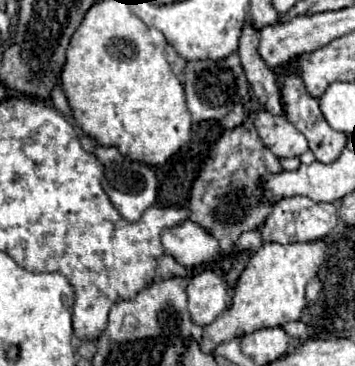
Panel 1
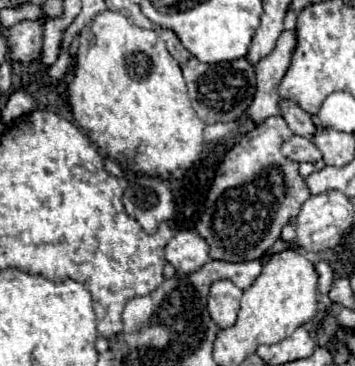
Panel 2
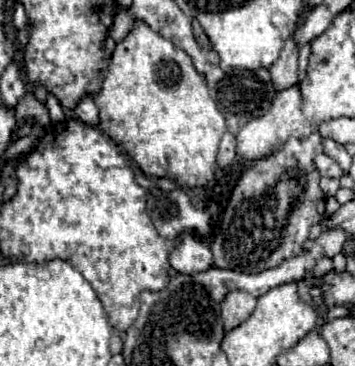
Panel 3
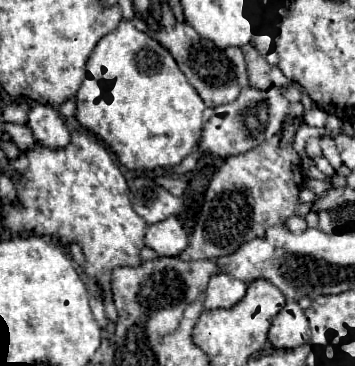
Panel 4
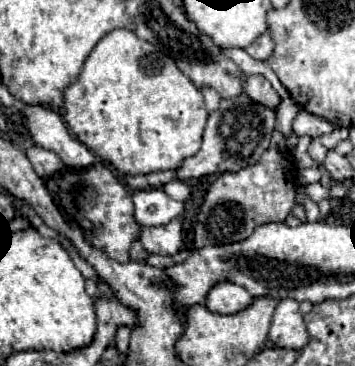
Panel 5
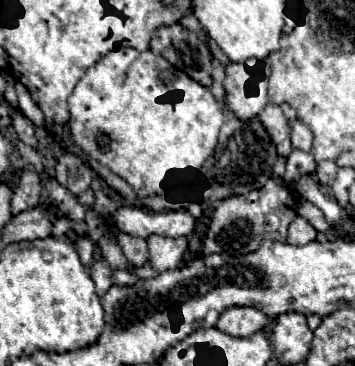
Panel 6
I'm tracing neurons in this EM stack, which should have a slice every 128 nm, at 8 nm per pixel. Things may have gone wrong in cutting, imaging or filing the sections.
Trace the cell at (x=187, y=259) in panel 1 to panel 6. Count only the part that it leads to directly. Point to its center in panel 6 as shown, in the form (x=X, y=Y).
(x=165, y=253)

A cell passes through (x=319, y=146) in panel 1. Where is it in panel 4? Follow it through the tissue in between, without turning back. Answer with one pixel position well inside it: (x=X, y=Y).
(x=354, y=153)

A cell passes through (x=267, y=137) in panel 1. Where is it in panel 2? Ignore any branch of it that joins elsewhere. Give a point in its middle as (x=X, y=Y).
(x=301, y=150)

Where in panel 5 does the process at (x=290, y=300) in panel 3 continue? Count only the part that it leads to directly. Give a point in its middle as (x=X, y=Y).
(x=213, y=347)

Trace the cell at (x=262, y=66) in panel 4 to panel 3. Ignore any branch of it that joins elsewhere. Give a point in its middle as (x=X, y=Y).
(x=284, y=73)

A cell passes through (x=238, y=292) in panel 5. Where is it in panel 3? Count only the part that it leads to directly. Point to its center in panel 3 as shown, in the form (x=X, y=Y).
(x=240, y=304)

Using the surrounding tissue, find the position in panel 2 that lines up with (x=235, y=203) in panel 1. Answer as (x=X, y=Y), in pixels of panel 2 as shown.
(x=249, y=207)

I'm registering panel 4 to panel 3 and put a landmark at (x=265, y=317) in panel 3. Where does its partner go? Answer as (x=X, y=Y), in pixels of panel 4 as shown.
(x=250, y=296)

